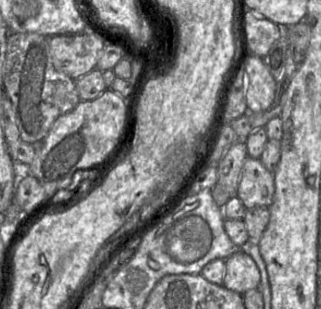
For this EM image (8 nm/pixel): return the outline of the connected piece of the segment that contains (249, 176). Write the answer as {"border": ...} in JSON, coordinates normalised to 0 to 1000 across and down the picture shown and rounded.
{"border":[[[769,505],[735,631],[766,676],[838,670],[857,625],[854,589],[854,560],[835,553],[807,515]]]}

